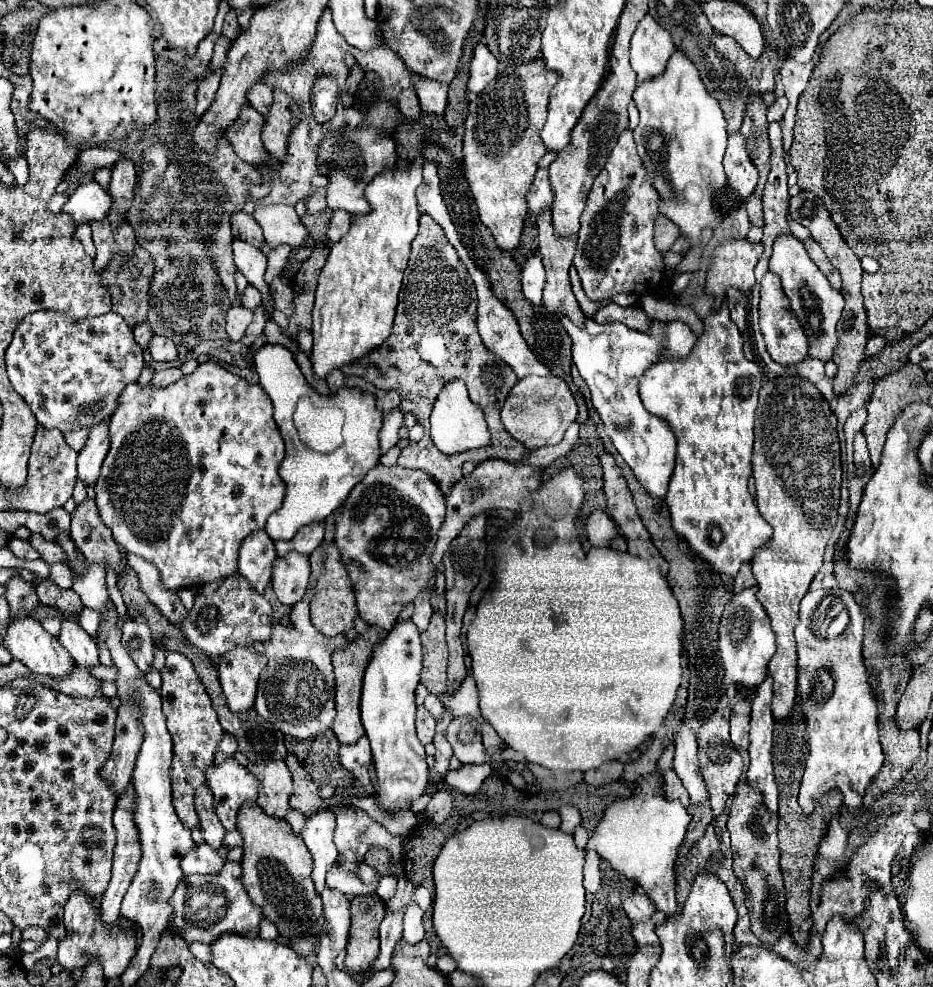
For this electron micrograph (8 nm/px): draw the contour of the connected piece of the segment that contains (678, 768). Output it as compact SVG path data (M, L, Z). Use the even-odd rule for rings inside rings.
M681 722L675 734L673 770L677 772L683 786L687 788L693 804L701 804L707 800L707 790L705 790L705 782L699 770L699 760L697 760L695 732L687 726L687 722Z

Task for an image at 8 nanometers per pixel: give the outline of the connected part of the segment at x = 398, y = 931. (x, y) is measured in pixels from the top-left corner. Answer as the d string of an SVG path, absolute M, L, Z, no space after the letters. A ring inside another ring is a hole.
M389 910L379 926L379 938L381 938L381 952L379 958L373 962L375 970L385 970L389 968L391 954L395 944L401 940L403 934L403 910Z

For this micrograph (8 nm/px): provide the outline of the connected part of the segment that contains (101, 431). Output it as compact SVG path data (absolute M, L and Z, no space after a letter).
M107 416L107 420L101 420L99 424L95 424L95 428L89 428L87 444L79 452L77 474L85 482L85 486L97 480L109 444L111 444L111 436L109 436L109 416Z

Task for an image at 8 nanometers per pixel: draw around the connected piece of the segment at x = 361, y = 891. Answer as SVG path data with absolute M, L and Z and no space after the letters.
M333 864L329 870L327 870L327 886L331 890L339 890L343 892L345 896L349 898L355 898L355 896L367 896L367 894L375 894L377 890L377 884L369 884L369 882L363 882L361 878L357 878L355 874L343 870L341 866Z

